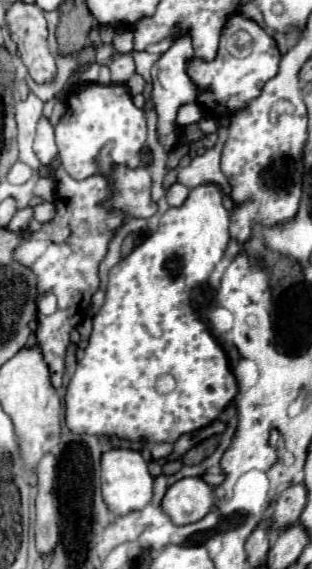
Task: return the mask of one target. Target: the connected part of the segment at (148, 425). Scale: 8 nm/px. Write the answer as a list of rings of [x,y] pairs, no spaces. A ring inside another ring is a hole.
[[[214,183],[198,185],[190,189],[182,207],[170,207],[162,215],[156,233],[110,269],[106,301],[94,315],[90,343],[66,389],[64,423],[72,433],[112,433],[128,441],[144,439],[146,443],[176,443],[180,435],[210,425],[224,407],[232,403],[238,387],[228,355],[190,307],[192,289],[208,281],[228,247],[228,225],[230,219],[222,205],[222,189]],[[164,377],[172,379],[174,385],[160,385],[164,383]]]

